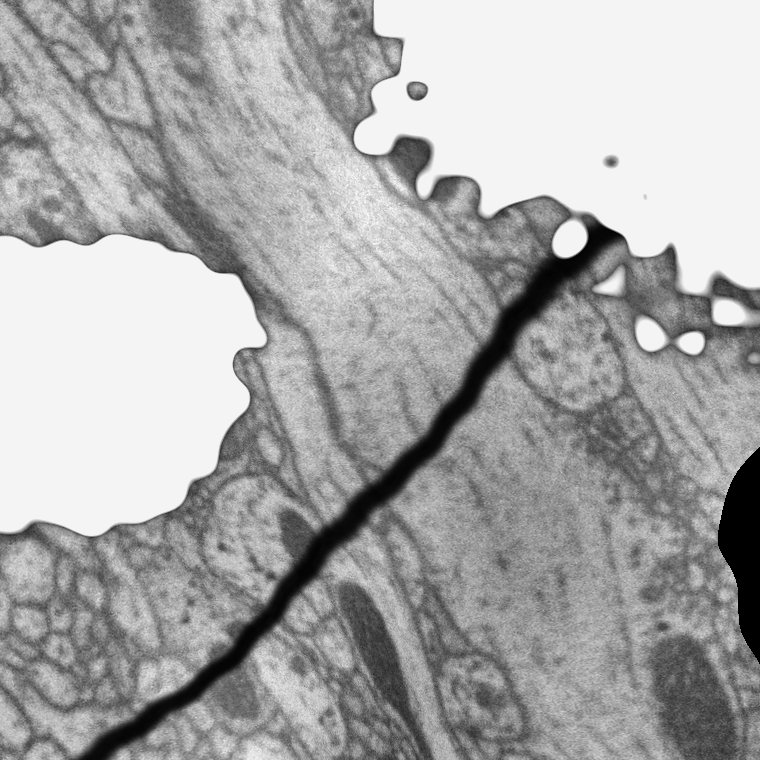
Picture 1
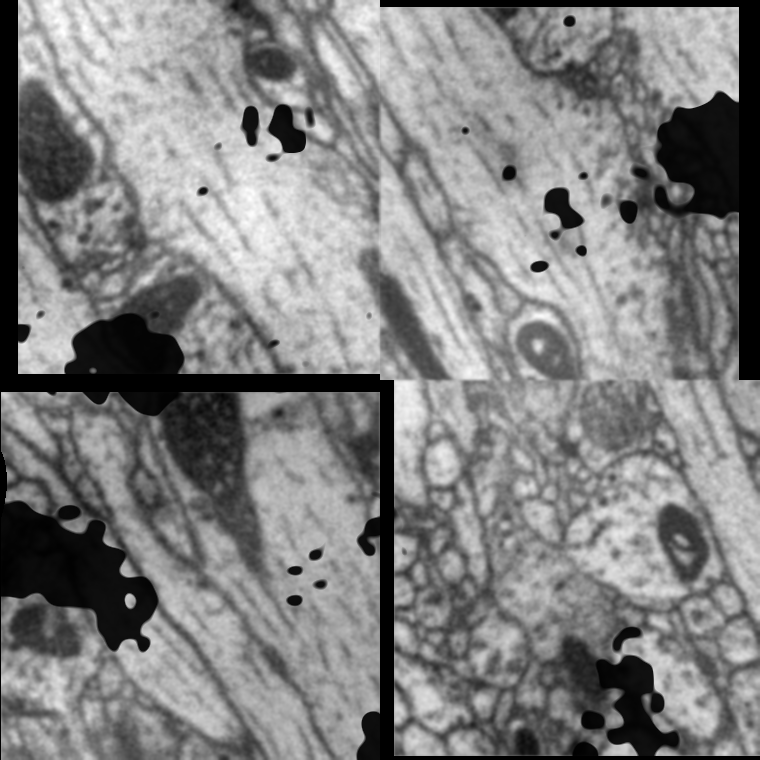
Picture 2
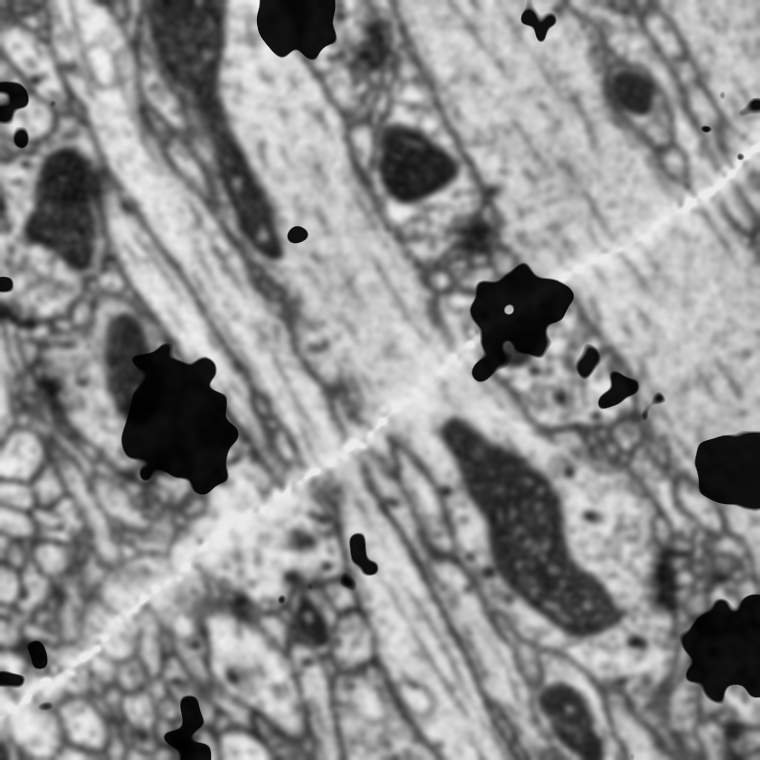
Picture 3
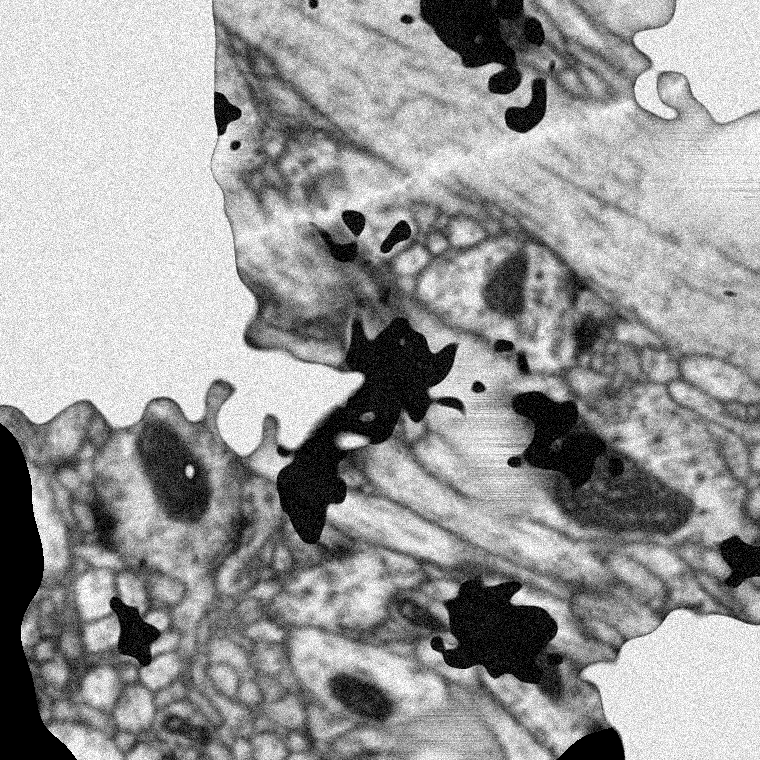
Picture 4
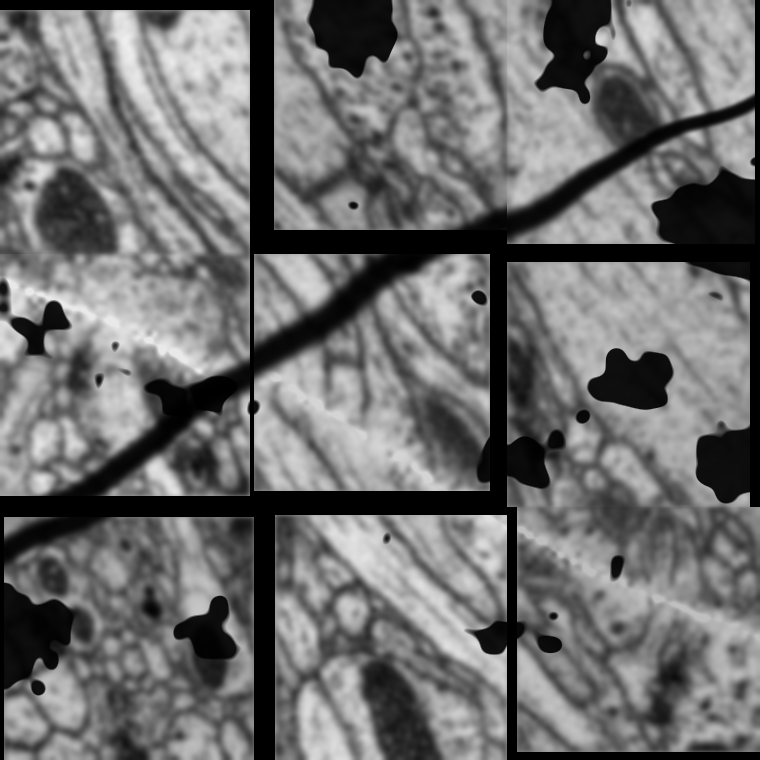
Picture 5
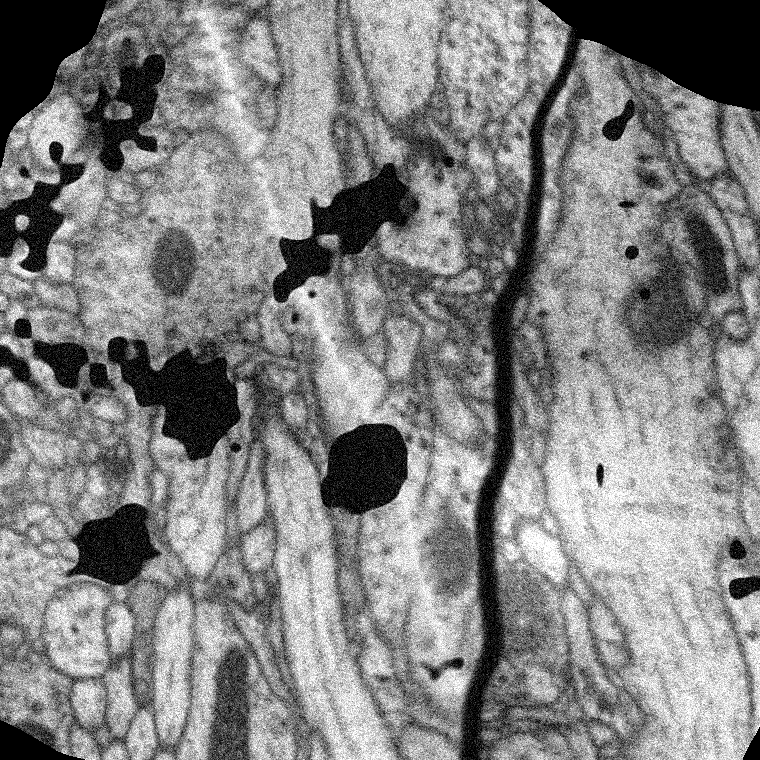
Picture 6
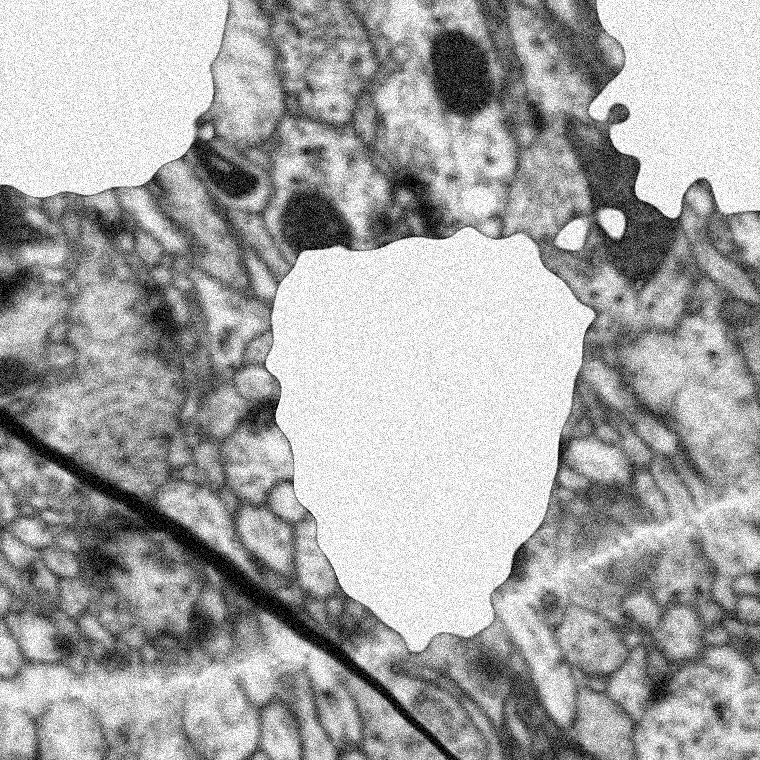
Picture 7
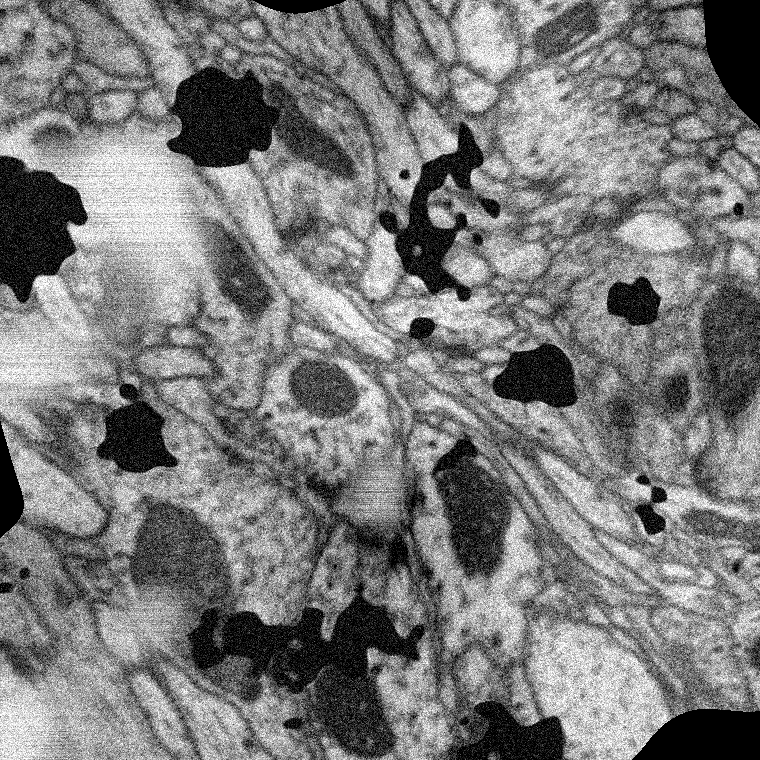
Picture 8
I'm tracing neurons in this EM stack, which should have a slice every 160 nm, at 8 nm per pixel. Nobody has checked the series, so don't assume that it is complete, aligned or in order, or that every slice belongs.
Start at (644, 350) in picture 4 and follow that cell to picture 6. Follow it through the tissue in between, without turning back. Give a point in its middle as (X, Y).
(522, 495)

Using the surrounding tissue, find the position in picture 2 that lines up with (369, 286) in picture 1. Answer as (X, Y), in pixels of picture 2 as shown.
(347, 655)

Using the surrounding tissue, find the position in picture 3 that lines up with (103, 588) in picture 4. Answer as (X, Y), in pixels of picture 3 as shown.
(21, 445)

